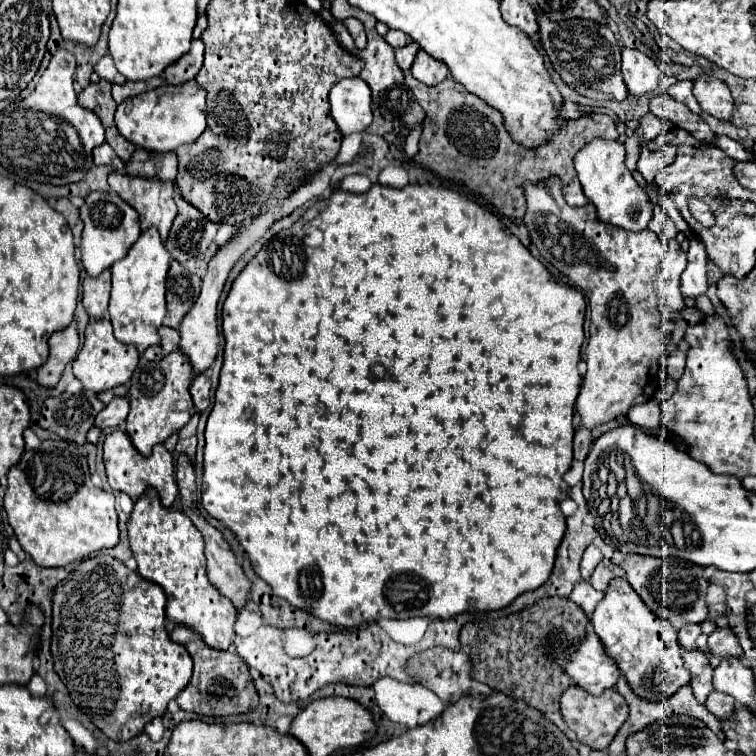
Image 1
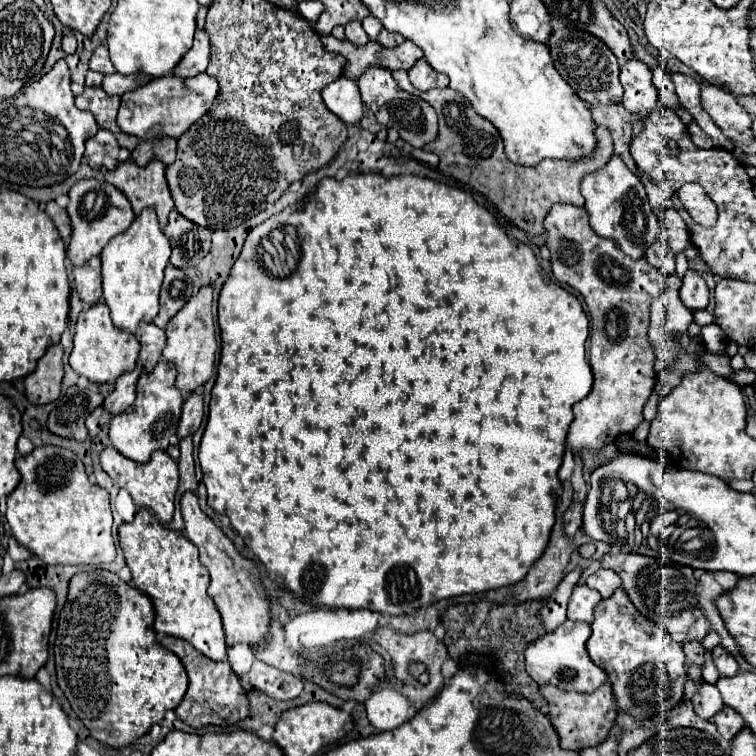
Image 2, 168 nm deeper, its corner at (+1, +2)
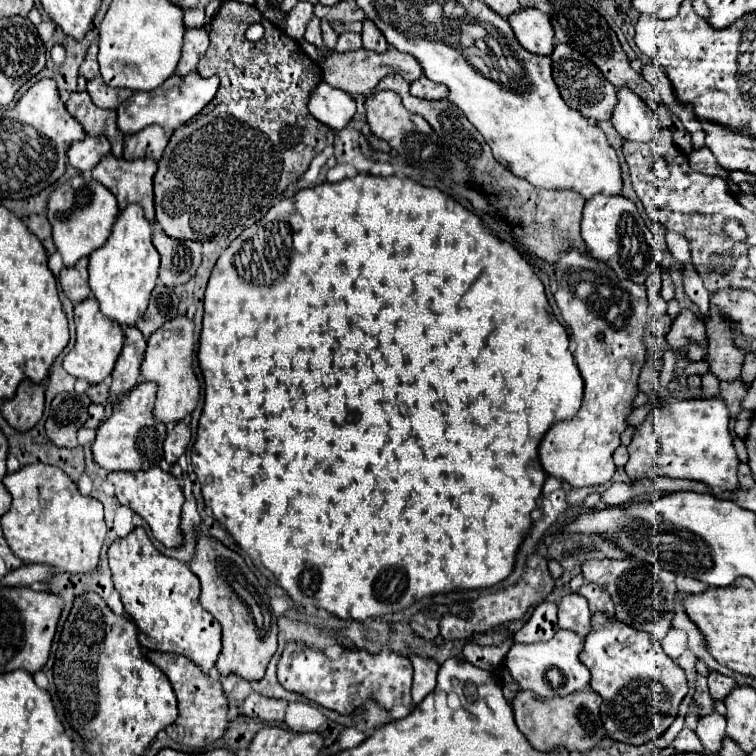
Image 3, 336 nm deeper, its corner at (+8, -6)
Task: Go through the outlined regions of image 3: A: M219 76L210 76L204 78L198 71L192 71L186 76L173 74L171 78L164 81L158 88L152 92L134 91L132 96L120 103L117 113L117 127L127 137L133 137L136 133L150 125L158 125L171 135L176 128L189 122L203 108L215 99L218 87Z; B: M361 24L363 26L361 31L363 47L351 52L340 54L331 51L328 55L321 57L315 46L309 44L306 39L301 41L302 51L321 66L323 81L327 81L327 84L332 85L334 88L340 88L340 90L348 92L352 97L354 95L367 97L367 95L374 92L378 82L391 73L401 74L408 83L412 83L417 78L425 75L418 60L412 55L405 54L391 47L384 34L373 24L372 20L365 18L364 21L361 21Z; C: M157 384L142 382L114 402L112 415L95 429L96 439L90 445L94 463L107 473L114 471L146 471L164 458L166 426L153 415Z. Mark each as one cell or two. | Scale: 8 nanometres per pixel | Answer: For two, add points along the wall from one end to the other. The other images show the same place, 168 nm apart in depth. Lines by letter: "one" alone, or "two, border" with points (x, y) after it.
A: one
B: two, border (389, 45), (381, 52), (371, 51), (366, 47), (362, 47)
C: one

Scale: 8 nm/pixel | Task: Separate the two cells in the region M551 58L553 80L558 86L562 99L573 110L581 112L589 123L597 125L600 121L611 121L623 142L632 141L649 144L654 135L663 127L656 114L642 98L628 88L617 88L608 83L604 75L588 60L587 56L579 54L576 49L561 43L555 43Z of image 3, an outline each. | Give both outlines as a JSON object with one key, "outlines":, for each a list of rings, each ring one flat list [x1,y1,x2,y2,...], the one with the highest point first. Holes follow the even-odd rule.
{"outlines":[[[555,43,551,58,553,80,558,86,562,99,573,110,581,112,589,123,597,125,600,121,611,121,617,105,617,89,608,83,604,75,588,60,587,56,579,54,576,49,561,43]],[[617,88,617,105,611,119,623,142,649,144,663,127,642,98,628,88]]]}

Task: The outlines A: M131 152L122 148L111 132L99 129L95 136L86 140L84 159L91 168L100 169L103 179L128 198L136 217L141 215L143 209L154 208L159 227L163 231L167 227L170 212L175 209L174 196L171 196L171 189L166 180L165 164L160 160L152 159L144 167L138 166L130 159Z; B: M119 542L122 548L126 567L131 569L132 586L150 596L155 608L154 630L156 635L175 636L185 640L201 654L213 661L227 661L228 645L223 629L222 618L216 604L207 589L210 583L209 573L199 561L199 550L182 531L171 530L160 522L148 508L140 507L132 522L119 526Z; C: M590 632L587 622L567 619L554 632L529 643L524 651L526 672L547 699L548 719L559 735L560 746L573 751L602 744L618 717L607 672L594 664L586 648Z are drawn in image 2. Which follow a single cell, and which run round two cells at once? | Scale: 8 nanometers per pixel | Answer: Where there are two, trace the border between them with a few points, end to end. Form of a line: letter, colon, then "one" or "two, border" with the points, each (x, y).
A: two, border (129, 159), (113, 168), (100, 169)
B: one
C: two, border (607, 681), (590, 693), (561, 689), (551, 684), (540, 686)

